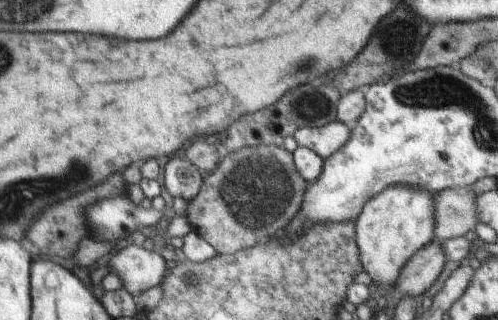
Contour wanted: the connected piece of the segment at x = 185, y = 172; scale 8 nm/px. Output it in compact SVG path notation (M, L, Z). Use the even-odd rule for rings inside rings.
M172 158L165 167L167 182L165 189L172 197L183 197L190 201L198 193L200 185L200 171L188 160ZM182 187L188 187L190 191L182 191Z

